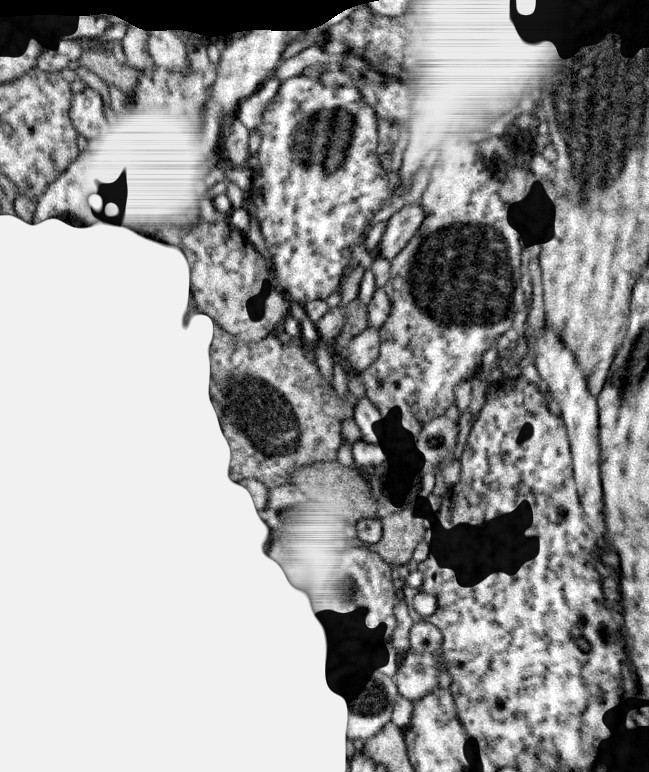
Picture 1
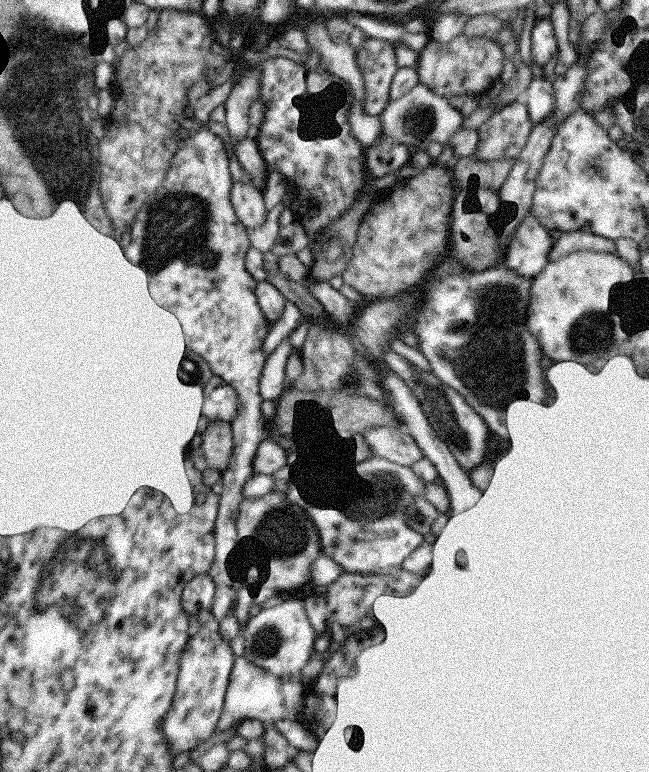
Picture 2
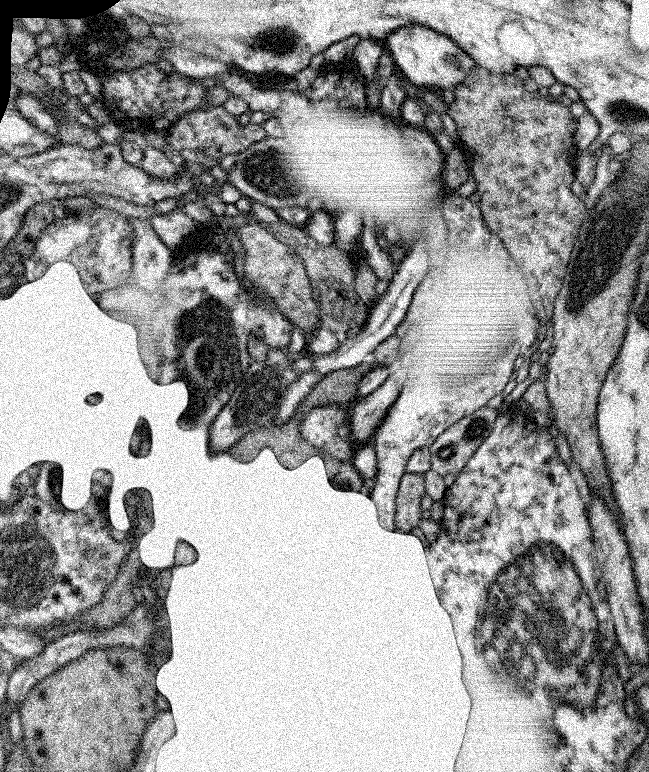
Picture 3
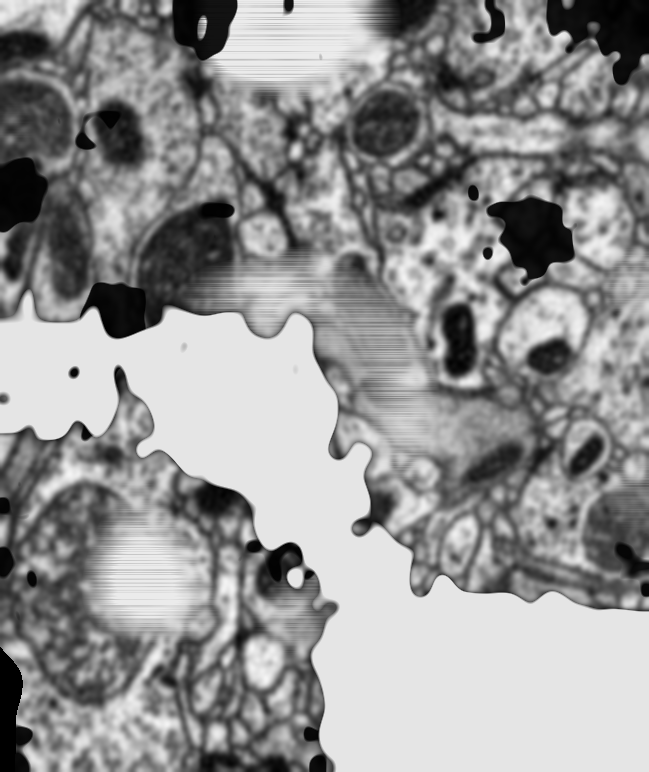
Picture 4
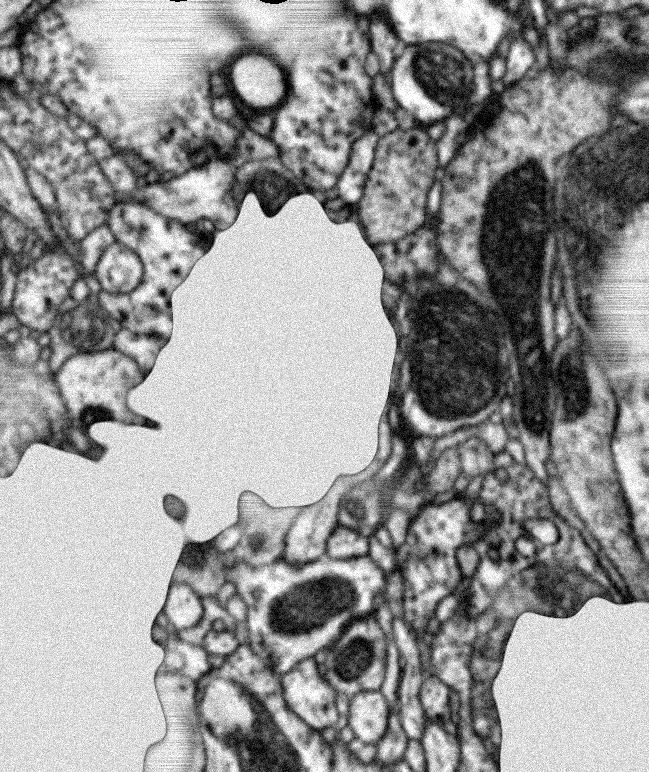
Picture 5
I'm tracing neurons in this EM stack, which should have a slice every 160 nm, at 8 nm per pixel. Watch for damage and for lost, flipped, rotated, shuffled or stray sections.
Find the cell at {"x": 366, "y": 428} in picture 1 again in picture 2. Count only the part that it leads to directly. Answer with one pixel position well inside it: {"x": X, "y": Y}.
{"x": 291, "y": 317}

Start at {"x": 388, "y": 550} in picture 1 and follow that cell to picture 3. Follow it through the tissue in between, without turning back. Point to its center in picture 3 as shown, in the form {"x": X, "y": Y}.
{"x": 414, "y": 488}

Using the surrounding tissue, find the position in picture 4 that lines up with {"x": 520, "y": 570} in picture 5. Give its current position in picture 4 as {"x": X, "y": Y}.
{"x": 110, "y": 501}

